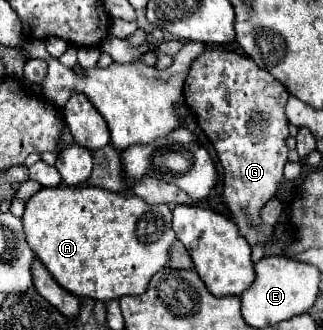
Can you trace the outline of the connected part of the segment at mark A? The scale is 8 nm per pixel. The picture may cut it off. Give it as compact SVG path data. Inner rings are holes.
M62 185L62 187L52 187L52 189L40 189L36 195L32 195L28 199L26 211L22 217L24 231L28 235L28 243L34 249L34 253L38 255L38 259L44 263L44 267L50 271L50 275L72 295L82 297L82 299L96 299L96 301L112 301L112 299L120 299L122 295L142 295L146 291L150 277L168 265L168 249L176 241L170 221L172 221L170 205L150 205L130 193L114 193L114 191L106 191L106 189L90 187L90 185L84 185L84 187L64 187Z

